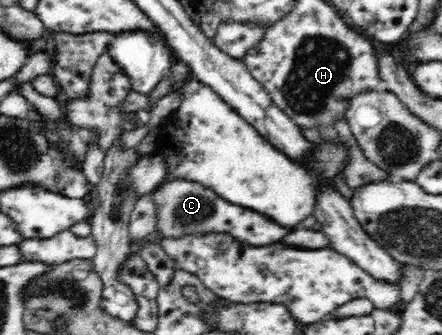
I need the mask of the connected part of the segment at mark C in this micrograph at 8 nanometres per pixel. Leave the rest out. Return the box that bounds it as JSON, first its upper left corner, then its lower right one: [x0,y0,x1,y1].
[152,179,292,246]

